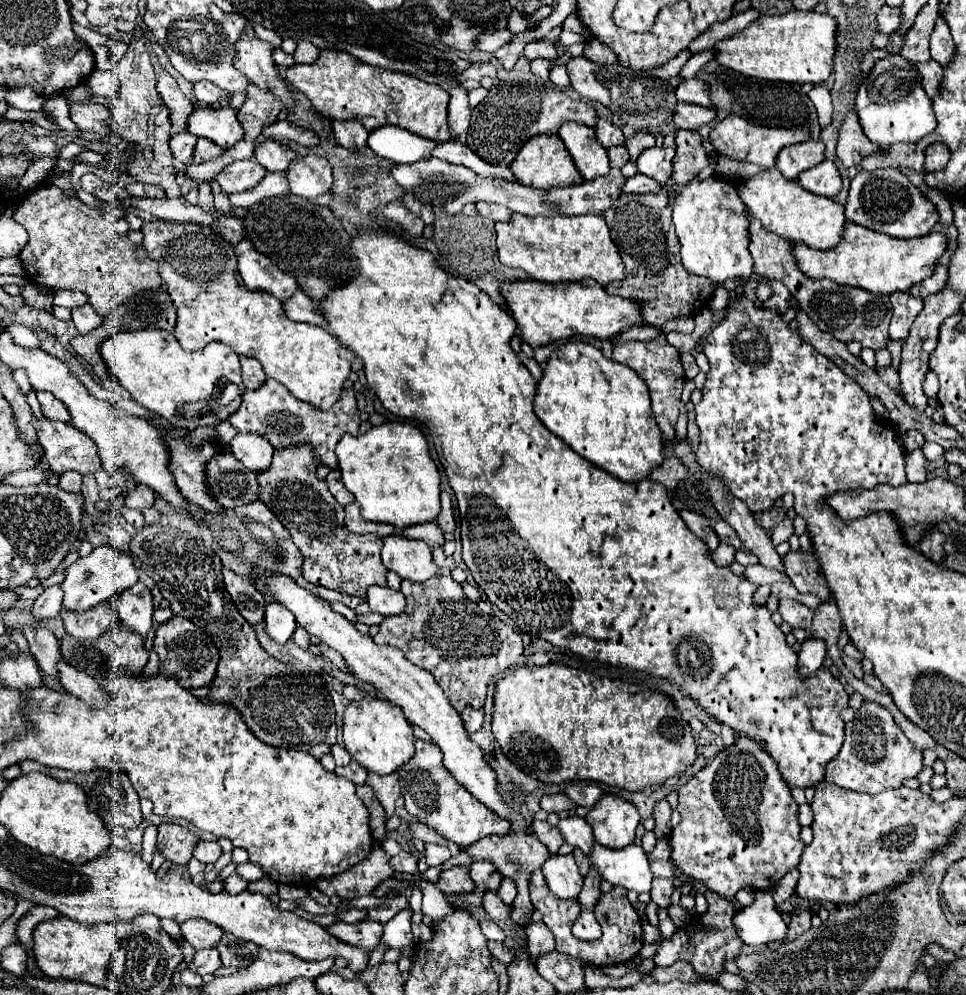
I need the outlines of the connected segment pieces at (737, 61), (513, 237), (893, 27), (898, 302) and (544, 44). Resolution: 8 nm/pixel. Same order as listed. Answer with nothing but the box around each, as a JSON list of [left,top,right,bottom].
[[714,11,836,83],[496,213,624,287],[878,5,902,33],[890,293,922,341],[524,41,562,65]]

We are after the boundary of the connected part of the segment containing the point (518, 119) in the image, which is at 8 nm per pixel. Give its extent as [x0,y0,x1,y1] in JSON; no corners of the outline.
[466,79,596,165]

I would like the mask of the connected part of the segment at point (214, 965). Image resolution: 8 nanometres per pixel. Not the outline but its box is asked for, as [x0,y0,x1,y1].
[188,949,220,975]

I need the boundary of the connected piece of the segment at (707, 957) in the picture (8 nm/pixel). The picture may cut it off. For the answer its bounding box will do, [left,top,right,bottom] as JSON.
[654,893,744,979]

